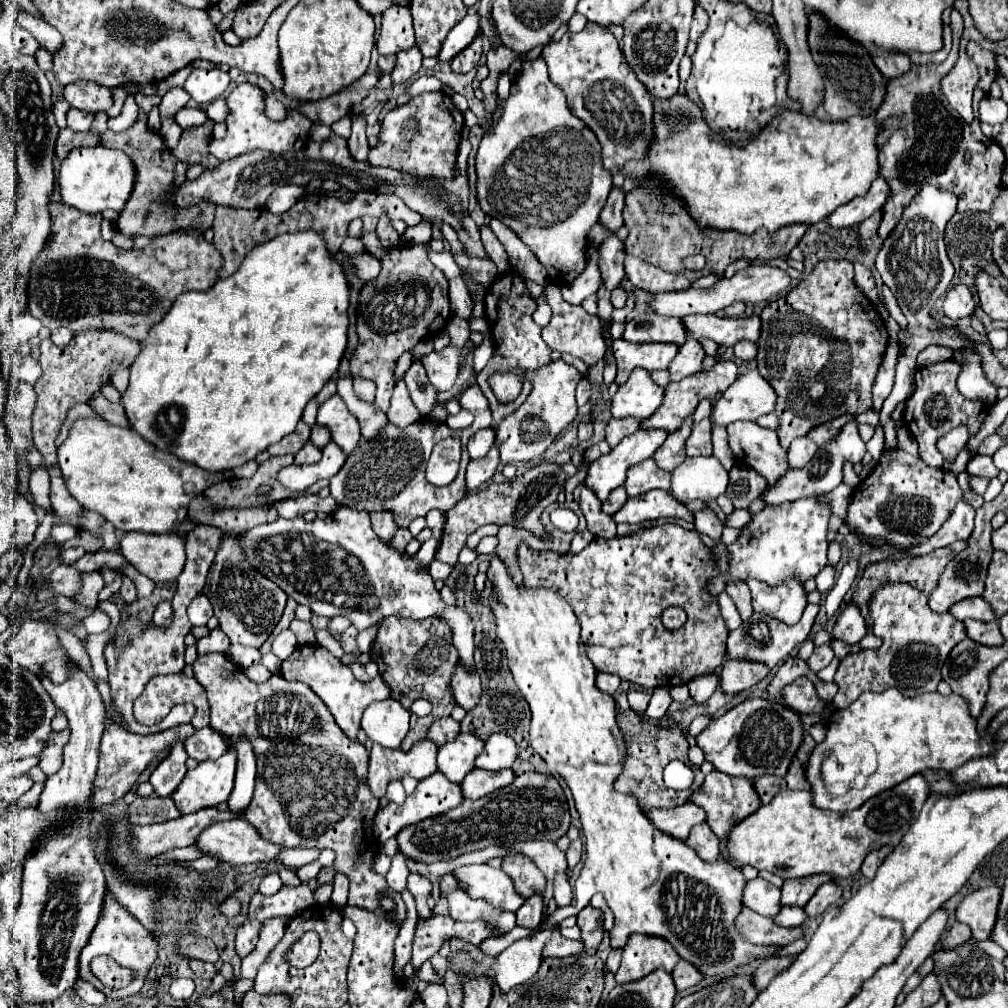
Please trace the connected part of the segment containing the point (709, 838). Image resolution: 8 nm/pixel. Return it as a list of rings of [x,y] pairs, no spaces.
[[[707,824],[695,826],[695,830],[691,830],[691,834],[683,842],[691,846],[705,862],[719,860],[719,838],[713,834],[713,830]]]

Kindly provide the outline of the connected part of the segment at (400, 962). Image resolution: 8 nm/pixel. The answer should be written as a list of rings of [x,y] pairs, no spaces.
[[[407,888],[401,892],[401,897],[407,906],[407,918],[395,940],[395,974],[399,978],[411,978],[415,974],[415,968],[411,964],[411,944],[417,924],[417,910],[415,910],[414,897]]]

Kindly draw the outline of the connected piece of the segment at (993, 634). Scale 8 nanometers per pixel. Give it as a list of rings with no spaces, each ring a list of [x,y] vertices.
[[[965,620],[963,622],[967,638],[983,644],[983,646],[999,646],[1003,644],[1003,636],[999,632],[997,622],[977,622],[977,620]]]

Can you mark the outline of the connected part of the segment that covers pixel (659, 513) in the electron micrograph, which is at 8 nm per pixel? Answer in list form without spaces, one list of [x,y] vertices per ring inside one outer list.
[[[649,490],[641,496],[629,498],[625,506],[613,514],[615,524],[621,522],[645,522],[645,520],[657,520],[657,518],[683,518],[691,522],[693,514],[675,498],[671,498],[663,490]]]

